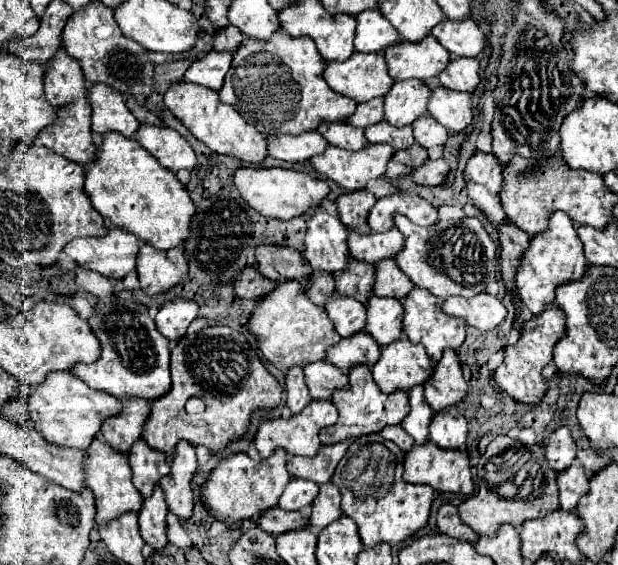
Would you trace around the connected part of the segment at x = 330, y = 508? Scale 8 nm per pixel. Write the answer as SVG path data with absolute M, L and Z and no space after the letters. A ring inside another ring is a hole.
M326 483L320 487L320 495L312 503L312 515L310 515L310 525L312 529L320 531L338 517L342 517L340 509L340 489L334 483Z

